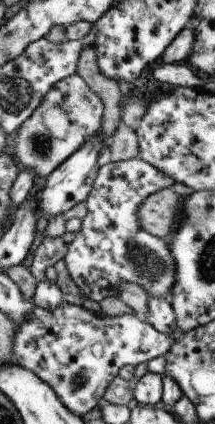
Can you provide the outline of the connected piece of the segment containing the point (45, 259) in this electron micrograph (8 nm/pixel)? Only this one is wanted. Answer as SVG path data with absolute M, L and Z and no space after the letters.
M46 236L41 244L34 252L34 259L29 266L30 271L36 278L37 282L45 280L45 270L49 266L54 266L56 262L61 261L68 253L69 243L63 241L62 237L48 237Z

